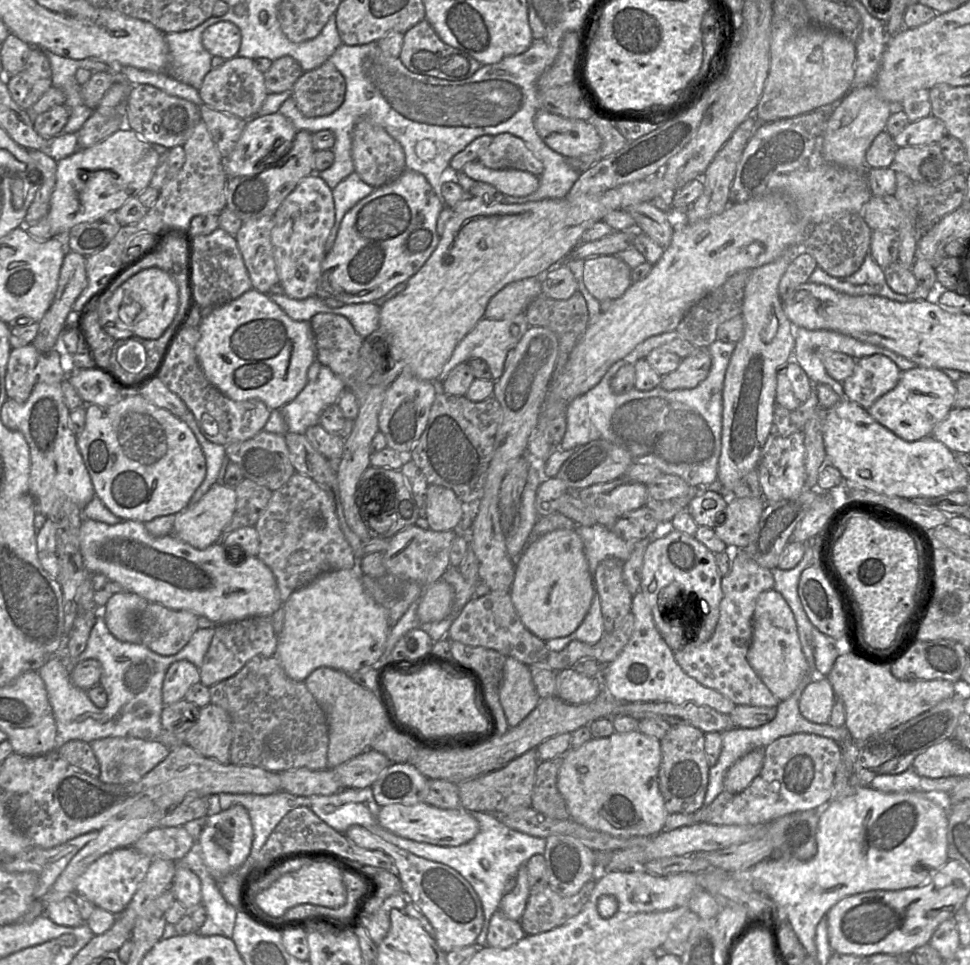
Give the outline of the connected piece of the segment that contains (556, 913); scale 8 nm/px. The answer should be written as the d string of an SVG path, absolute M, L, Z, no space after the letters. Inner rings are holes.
M592 878L577 894L570 897L562 897L558 895L549 885L545 886L541 890L532 890L532 893L527 900L524 913L519 920L522 930L527 936L532 936L548 932L564 925L582 911L591 896L595 884L596 879Z

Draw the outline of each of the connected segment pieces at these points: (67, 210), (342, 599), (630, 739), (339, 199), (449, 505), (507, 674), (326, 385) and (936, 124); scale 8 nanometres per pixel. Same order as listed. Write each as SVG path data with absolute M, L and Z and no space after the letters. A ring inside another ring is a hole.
M125 126L96 145L79 149L58 161L49 212L34 225L27 225L28 233L36 240L54 237L66 240L67 233L75 225L94 222L109 212L116 212L150 185L159 157L152 144Z
M358 564L355 570L337 570L318 576L294 591L282 610L284 623L274 657L292 680L304 682L320 667L350 674L374 667L382 659L390 631L388 614L366 593Z
M639 731L614 732L603 738L591 738L562 756L557 774L557 789L570 818L592 830L615 837L655 836L664 830L669 816L658 784L661 763L660 741Z
M355 172L346 177L336 186L336 188L333 189L332 192L335 204L335 223L325 243L326 253L332 249L341 222L346 213L351 210L359 201L369 196L374 190L374 187L365 183Z
M429 485L426 492L426 516L429 529L437 532L458 529L466 504L463 504L453 490Z
M506 657L499 700L510 728L518 725L538 705L540 697L528 665Z
M322 365L317 379L307 382L294 400L279 409L287 424L287 432L305 434L309 427L319 424L323 411L337 403L344 390L343 380Z
M929 115L909 123L902 132L893 137L893 140L897 148L905 148L939 143L946 136L948 132L945 124L940 119Z

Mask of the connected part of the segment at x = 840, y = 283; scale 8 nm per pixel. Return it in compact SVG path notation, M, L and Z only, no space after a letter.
M868 251L861 267L854 274L836 278L817 266L807 282L826 285L850 296L876 295L898 302L908 302L910 297L894 292L887 284L883 269Z

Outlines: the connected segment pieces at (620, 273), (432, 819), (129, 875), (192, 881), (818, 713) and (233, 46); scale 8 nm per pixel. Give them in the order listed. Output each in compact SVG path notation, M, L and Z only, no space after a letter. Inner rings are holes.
M617 255L587 258L584 260L583 281L598 301L615 300L632 284L631 270Z
M425 802L412 806L390 804L380 808L379 824L386 830L410 840L443 847L457 847L471 841L479 832L479 823L475 817L462 807L440 809Z
M133 847L113 850L92 863L77 879L75 895L85 897L96 907L120 915L132 900L149 869L151 858Z
M176 863L172 881L175 899L188 911L202 903L201 882L198 876L181 863Z
M827 678L811 681L803 690L799 700L802 716L816 724L829 722L836 694Z
M217 22L204 30L202 44L213 57L228 60L237 56L239 52L241 31L232 22Z

